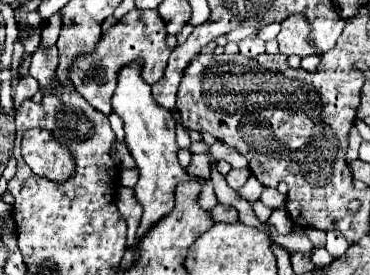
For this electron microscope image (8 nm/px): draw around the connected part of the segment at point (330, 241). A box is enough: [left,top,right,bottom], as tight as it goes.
[327,230,349,258]

